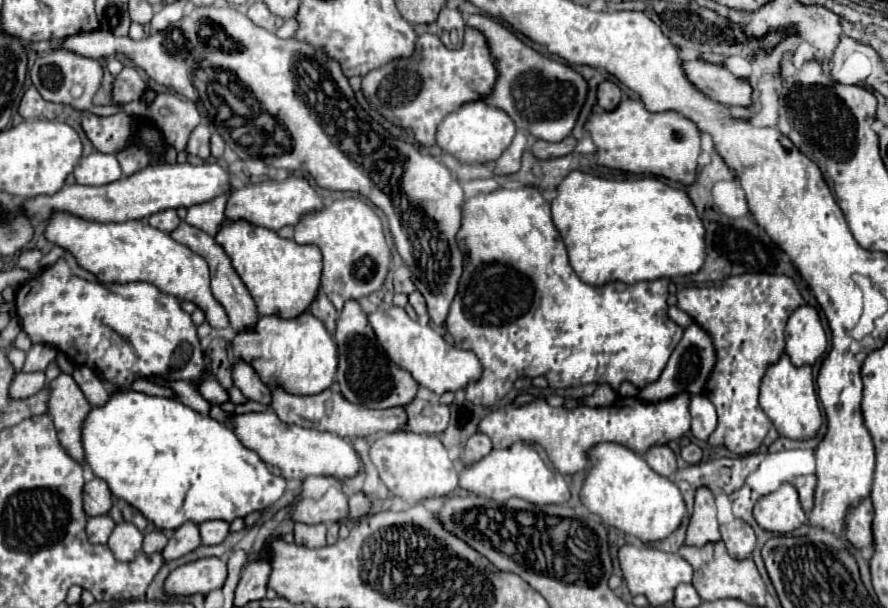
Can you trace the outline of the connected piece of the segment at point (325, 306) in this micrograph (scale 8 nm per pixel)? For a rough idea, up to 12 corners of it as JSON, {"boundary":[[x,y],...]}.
{"boundary":[[324,293],[312,303],[310,313],[334,333],[338,311]]}

